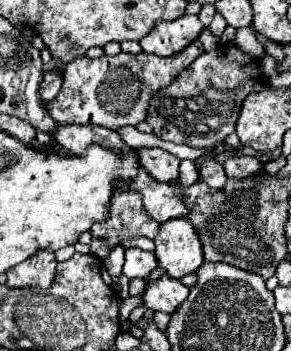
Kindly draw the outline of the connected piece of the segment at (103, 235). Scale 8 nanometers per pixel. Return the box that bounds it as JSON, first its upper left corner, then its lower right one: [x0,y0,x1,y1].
[90,191,159,259]

